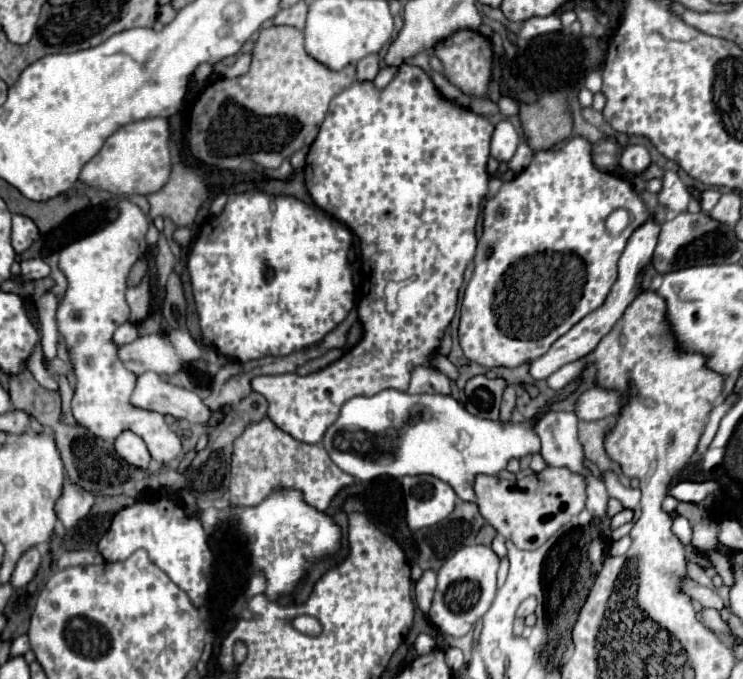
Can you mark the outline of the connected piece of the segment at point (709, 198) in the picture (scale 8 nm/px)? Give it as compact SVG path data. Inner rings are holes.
M713 188L705 190L705 192L701 194L701 210L703 210L703 212L709 212L709 210L717 204L719 198L721 198L721 192L719 192L719 190L713 190Z

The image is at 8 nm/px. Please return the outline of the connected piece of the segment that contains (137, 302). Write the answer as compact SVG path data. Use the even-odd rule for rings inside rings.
M143 278L143 282L139 286L127 290L127 304L131 308L129 322L139 322L149 316L149 304L151 304L149 278Z

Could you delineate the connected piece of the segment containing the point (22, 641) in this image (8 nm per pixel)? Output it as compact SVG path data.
M19 636L19 638L13 640L13 644L11 644L11 654L9 654L9 658L23 656L27 650L29 650L29 640L27 640L27 636Z

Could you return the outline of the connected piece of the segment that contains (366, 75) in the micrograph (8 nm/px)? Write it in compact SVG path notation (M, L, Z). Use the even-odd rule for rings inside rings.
M369 54L367 58L361 58L357 62L357 82L373 80L377 72L379 72L379 58L375 54Z

